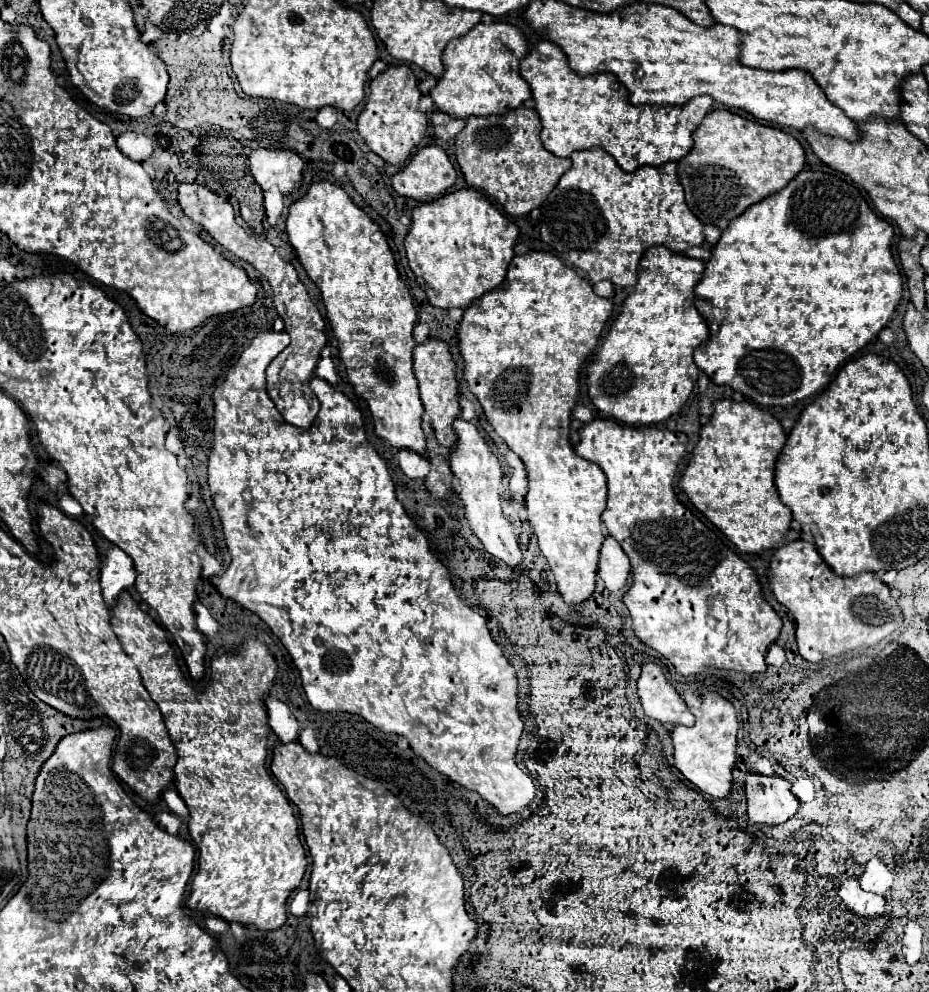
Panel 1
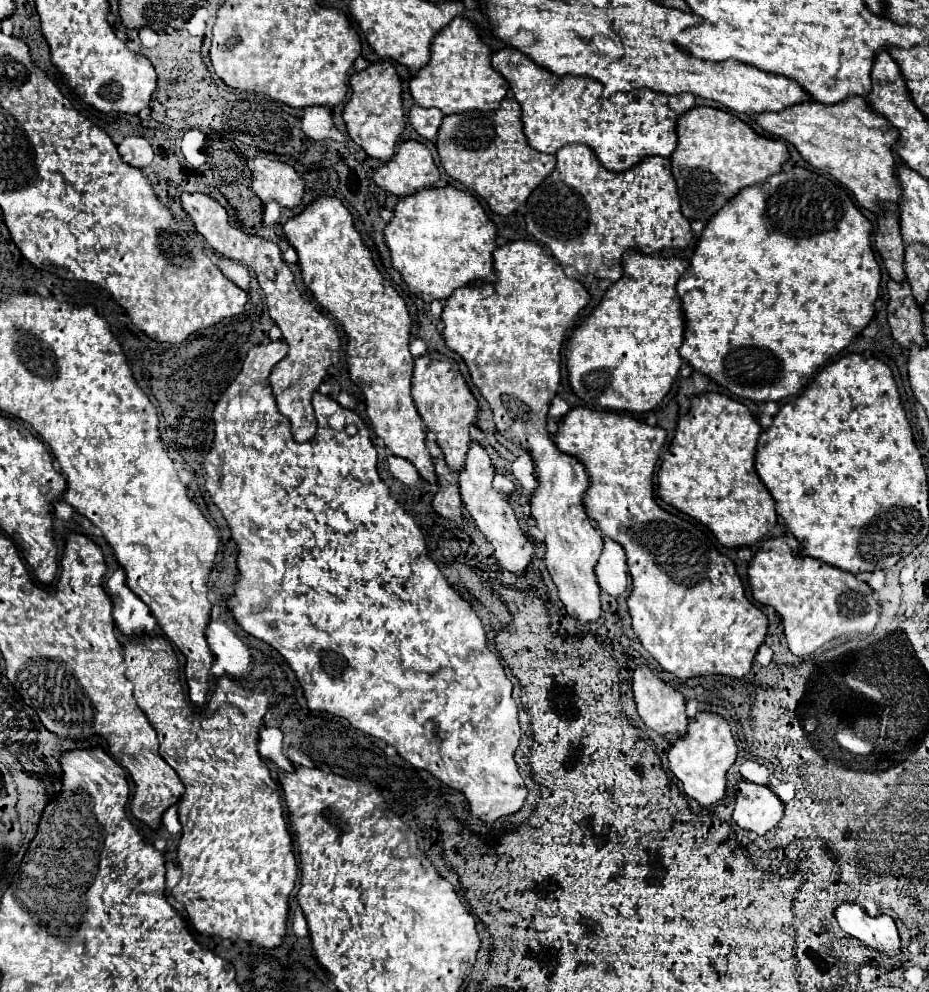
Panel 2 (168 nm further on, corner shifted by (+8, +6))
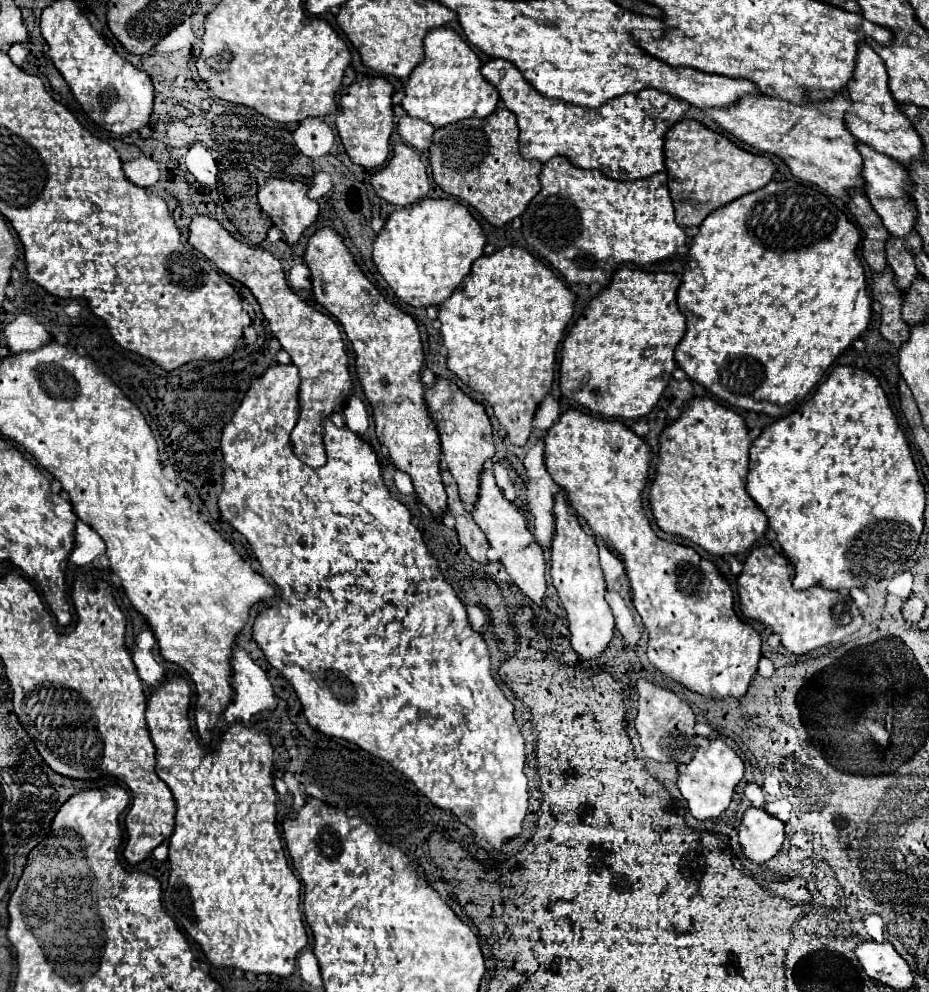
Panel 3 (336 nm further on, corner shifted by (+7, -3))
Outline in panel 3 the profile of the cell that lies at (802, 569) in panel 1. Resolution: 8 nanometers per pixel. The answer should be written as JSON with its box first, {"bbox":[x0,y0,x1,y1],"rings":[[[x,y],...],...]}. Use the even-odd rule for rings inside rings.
{"bbox":[737,545,865,655],"rings":[[[771,545],[757,547],[749,553],[737,579],[737,587],[743,615],[769,625],[781,637],[783,647],[795,655],[805,655],[813,649],[837,643],[857,633],[865,623],[849,593],[831,591],[821,585],[809,587],[805,591],[793,589],[789,561]]]}

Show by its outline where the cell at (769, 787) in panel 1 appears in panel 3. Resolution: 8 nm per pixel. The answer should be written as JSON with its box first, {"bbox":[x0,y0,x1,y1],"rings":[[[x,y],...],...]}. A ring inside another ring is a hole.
{"bbox":[739,807,785,863],"rings":[[[749,807],[743,813],[743,821],[739,825],[739,845],[753,863],[765,863],[775,857],[781,849],[785,831],[783,821],[769,815],[761,807]]]}

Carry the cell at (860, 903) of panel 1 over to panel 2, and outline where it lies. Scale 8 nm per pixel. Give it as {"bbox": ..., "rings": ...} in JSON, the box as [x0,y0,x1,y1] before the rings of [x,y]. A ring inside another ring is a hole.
{"bbox":[836,902,904,964],"rings":[[[844,902],[836,908],[836,920],[846,934],[860,940],[866,948],[880,952],[884,958],[896,960],[898,964],[904,962],[900,952],[900,936],[892,918],[872,918],[856,902]]]}

